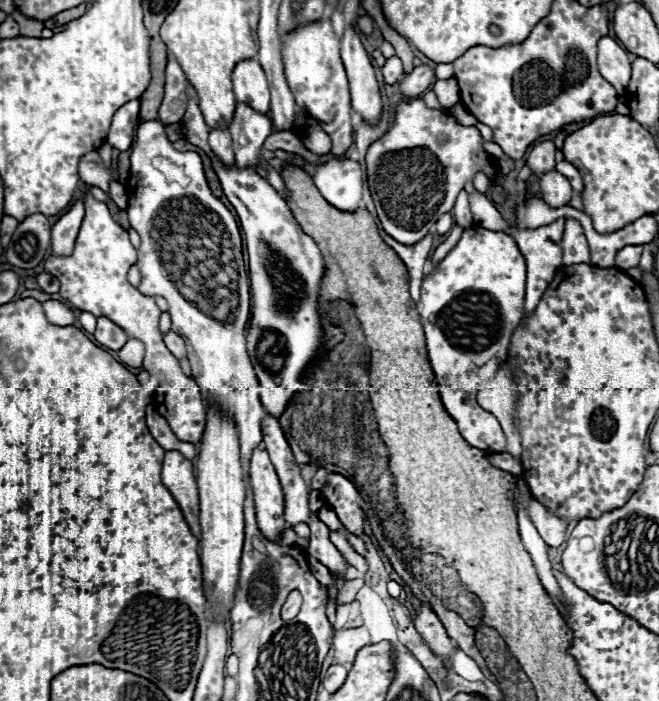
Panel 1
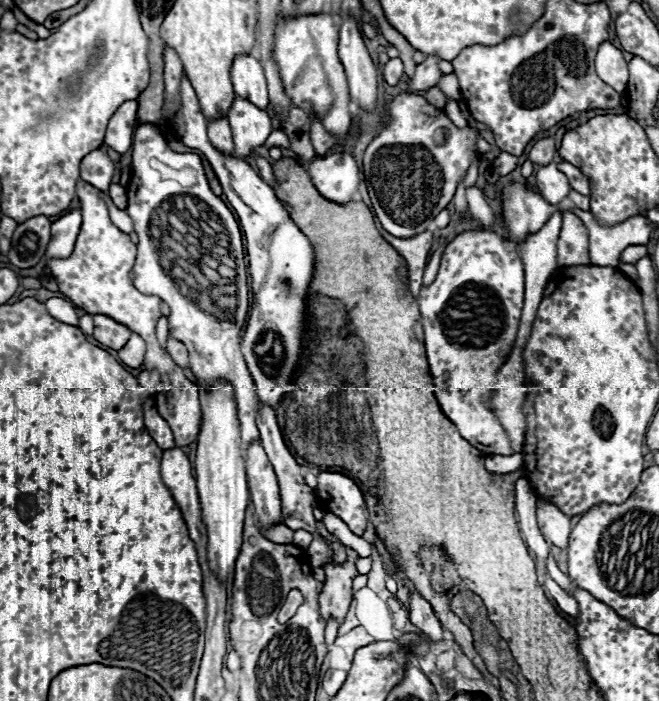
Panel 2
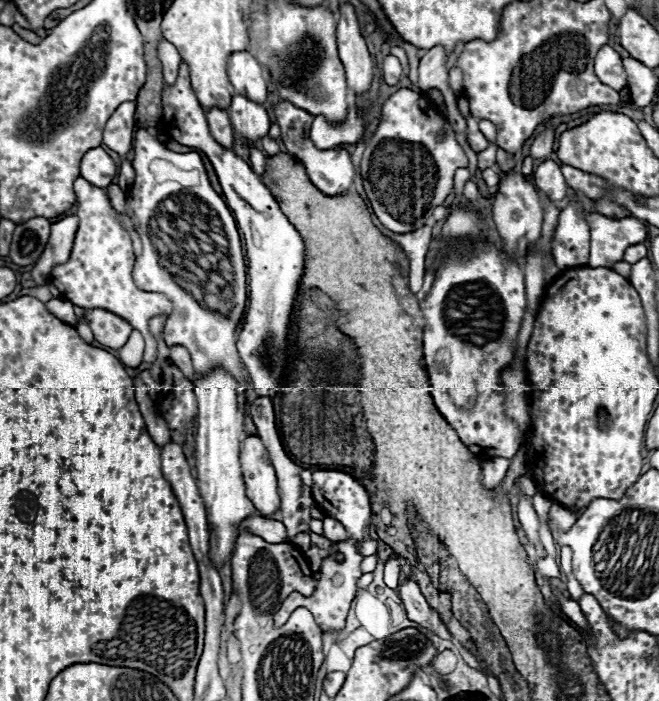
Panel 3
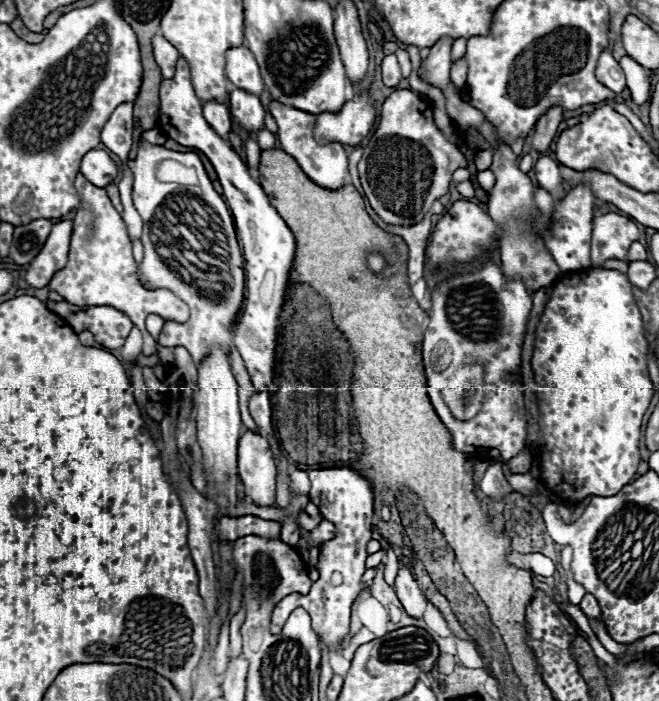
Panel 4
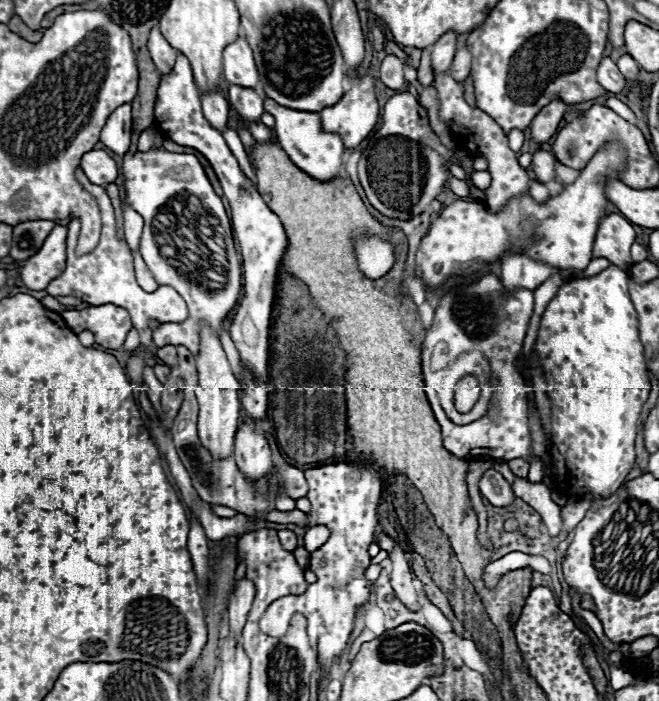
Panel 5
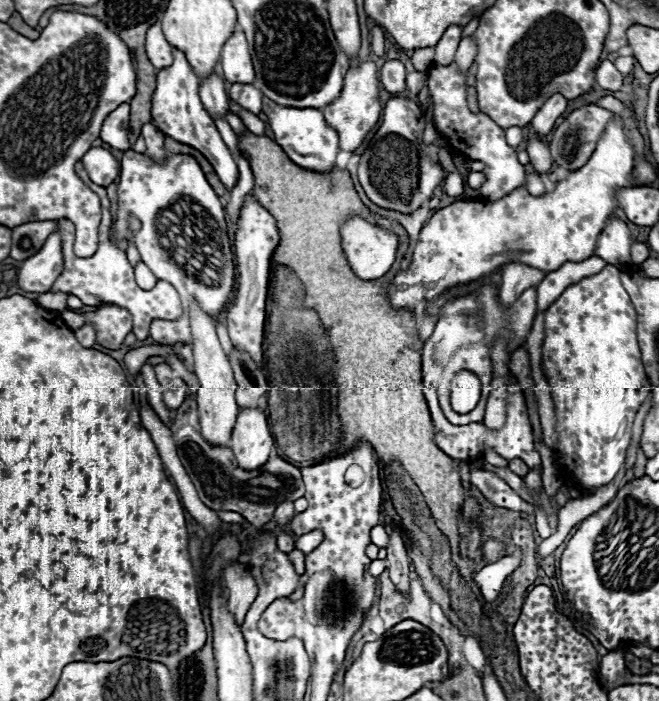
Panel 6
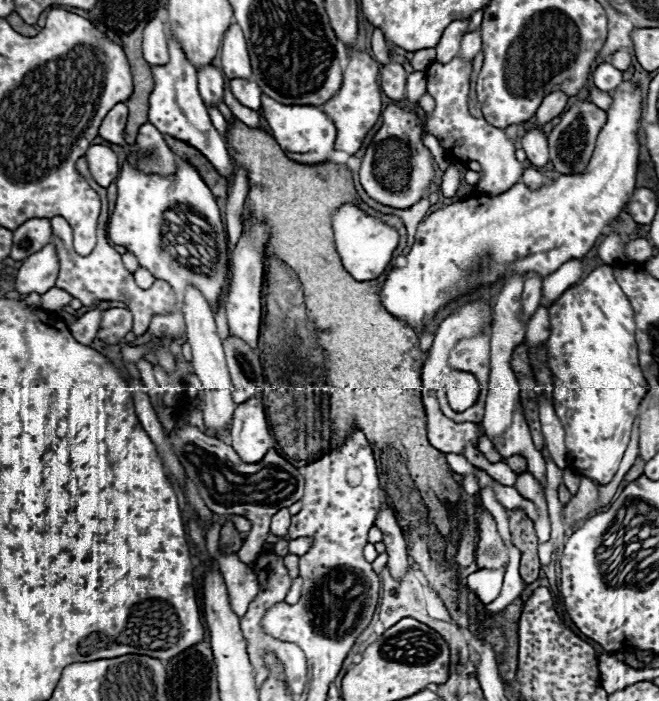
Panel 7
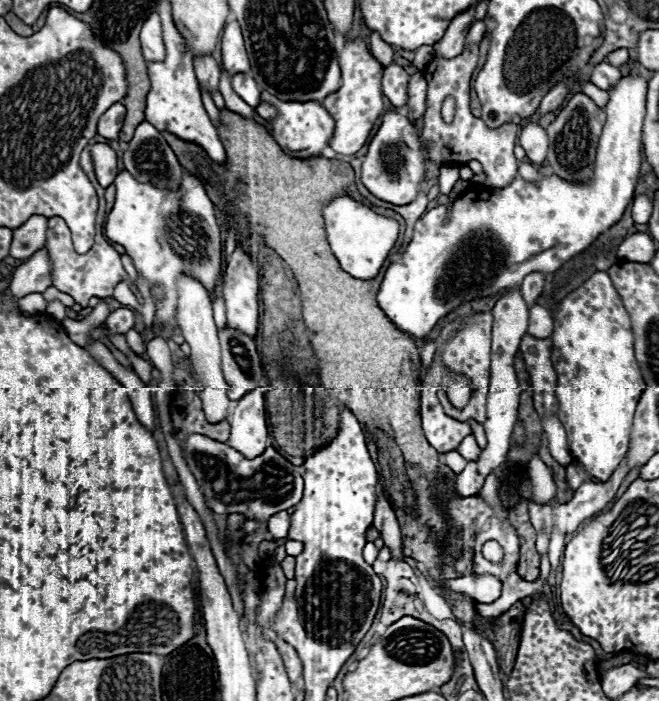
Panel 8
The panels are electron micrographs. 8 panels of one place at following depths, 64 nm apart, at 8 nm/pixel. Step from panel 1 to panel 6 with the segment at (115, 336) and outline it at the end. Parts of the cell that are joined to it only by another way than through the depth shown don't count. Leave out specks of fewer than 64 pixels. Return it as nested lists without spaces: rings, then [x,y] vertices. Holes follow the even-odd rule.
[[[100,306],[94,312],[82,312],[82,314],[64,310],[62,318],[72,330],[78,330],[86,322],[92,322],[96,330],[96,342],[110,350],[118,350],[126,334],[132,332],[132,316],[128,310],[120,306]]]

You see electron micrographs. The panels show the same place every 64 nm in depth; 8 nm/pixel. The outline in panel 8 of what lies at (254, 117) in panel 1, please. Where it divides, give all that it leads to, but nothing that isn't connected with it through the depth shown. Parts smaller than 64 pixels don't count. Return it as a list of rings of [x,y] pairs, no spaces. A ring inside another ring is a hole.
[[[248,74],[232,76],[232,88],[248,106],[256,108],[260,104],[260,88],[256,86],[256,82]]]

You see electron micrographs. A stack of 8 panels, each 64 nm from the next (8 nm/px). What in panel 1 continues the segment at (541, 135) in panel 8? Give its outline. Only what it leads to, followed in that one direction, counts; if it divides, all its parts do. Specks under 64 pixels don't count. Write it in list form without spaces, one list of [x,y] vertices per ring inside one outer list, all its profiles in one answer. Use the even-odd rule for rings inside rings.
[[[548,172],[540,178],[540,192],[542,192],[542,200],[550,206],[550,208],[560,208],[566,206],[572,198],[572,186],[568,182],[568,178],[564,178],[560,172]]]

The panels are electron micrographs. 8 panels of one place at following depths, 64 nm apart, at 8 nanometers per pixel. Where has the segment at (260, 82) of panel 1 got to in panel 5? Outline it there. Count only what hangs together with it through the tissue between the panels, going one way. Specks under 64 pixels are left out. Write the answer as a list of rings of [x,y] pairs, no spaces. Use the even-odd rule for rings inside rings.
[[[238,38],[234,44],[228,44],[224,50],[224,78],[230,84],[256,88],[258,86],[258,70],[254,64],[252,50],[244,38]]]

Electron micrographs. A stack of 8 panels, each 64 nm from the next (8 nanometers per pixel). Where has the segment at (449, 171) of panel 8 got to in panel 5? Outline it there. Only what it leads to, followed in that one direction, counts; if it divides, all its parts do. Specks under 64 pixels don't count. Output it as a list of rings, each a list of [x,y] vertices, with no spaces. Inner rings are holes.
[[[450,178],[448,180],[448,184],[450,184],[450,190],[454,192],[454,194],[458,194],[458,196],[470,196],[470,186],[468,186],[468,182],[466,180],[458,180],[458,178]]]

